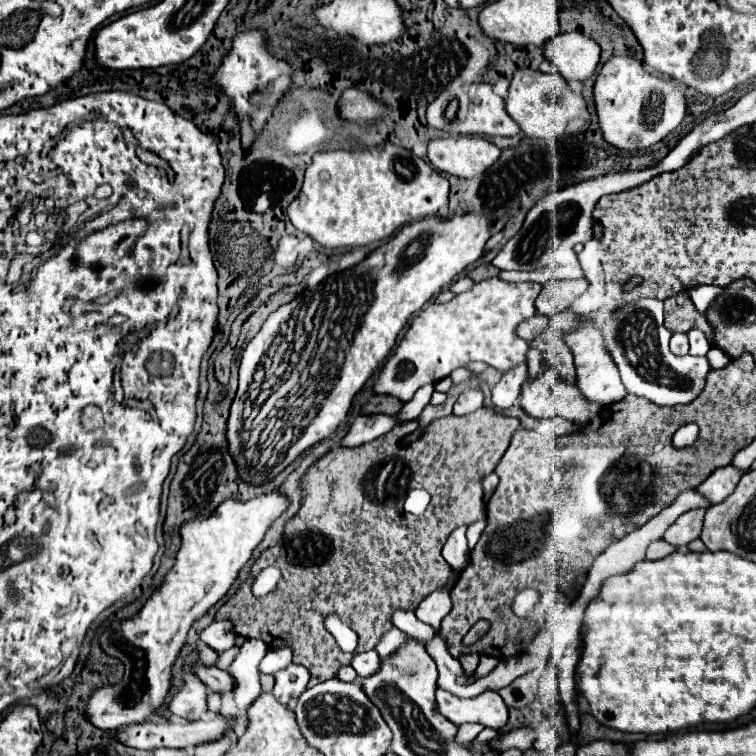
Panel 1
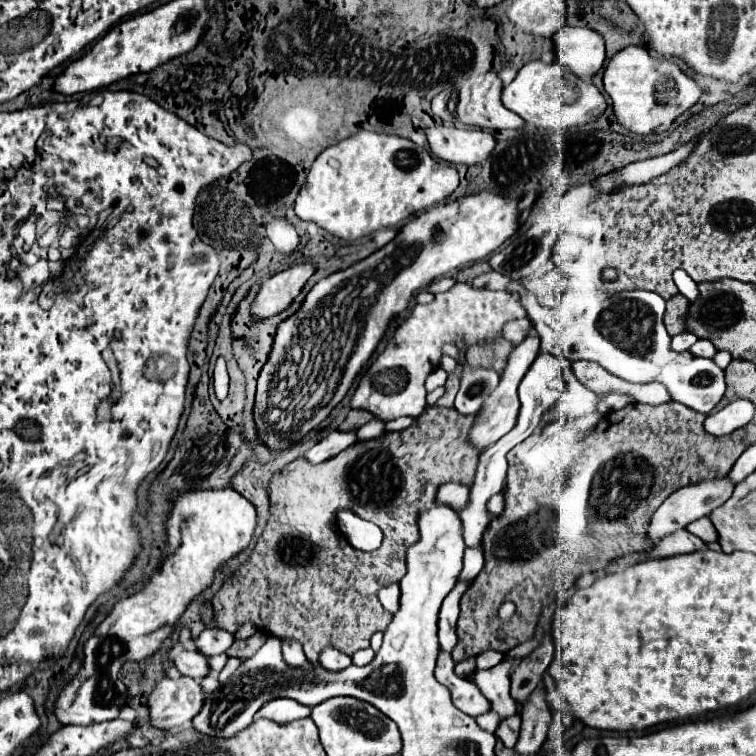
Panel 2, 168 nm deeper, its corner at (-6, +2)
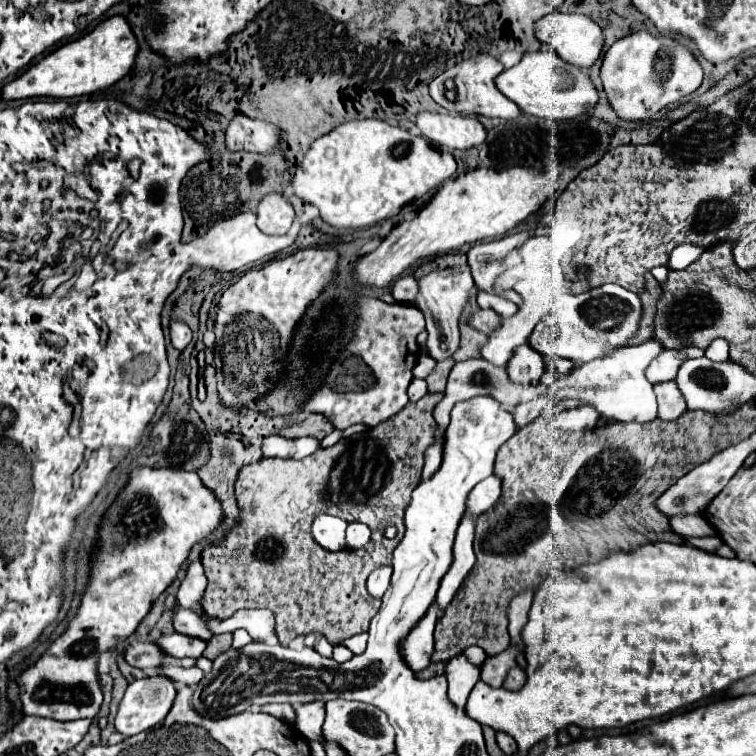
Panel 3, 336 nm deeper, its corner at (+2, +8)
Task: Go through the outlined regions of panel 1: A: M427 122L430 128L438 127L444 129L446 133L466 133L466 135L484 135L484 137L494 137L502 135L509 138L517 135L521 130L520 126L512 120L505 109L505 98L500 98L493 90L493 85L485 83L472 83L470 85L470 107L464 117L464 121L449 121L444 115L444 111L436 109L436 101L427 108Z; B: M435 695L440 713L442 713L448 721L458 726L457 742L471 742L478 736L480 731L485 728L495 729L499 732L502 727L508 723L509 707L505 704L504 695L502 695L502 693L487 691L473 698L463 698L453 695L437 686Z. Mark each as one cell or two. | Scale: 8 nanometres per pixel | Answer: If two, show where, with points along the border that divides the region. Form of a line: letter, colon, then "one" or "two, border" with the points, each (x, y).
A: one
B: two, border (458, 726), (463, 722), (477, 722), (484, 728)

